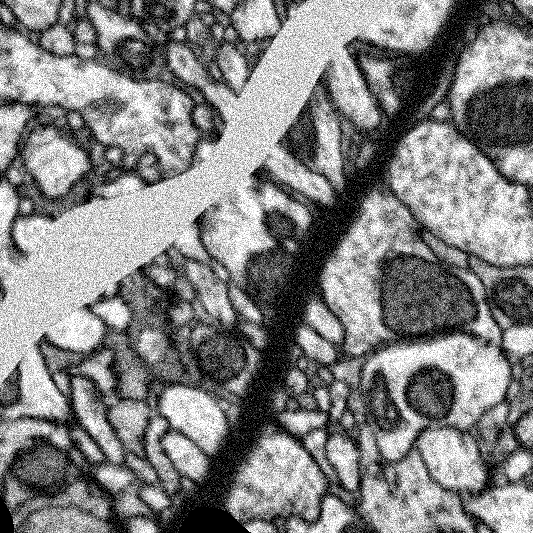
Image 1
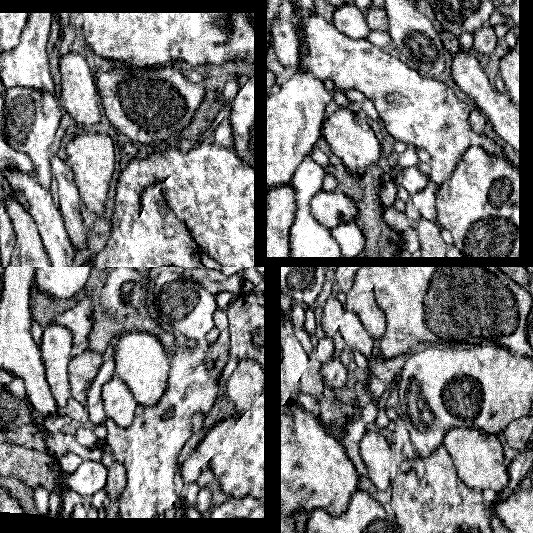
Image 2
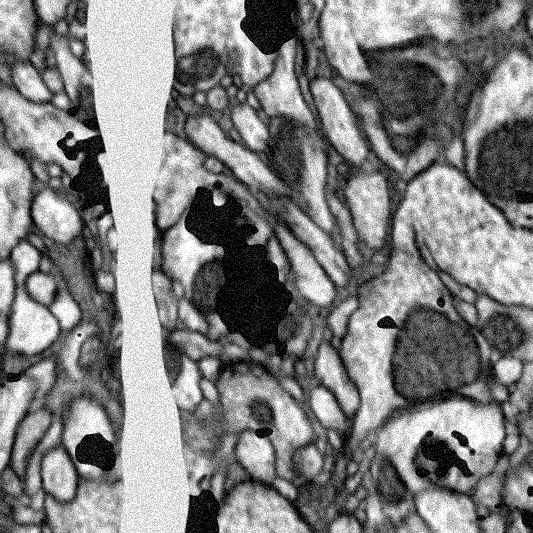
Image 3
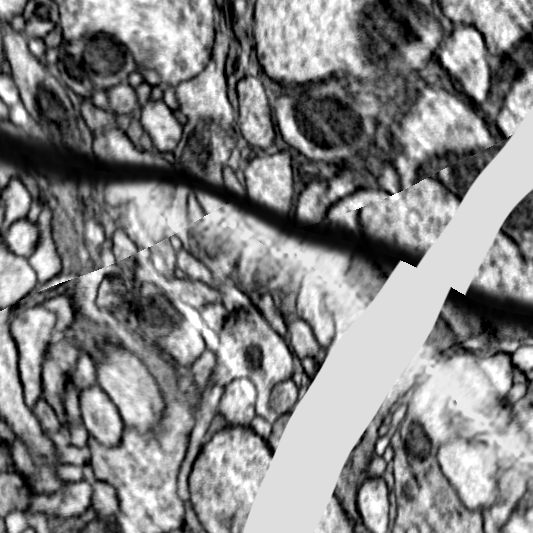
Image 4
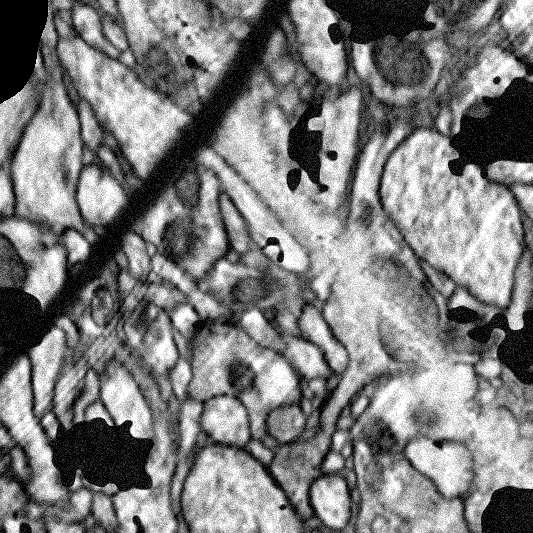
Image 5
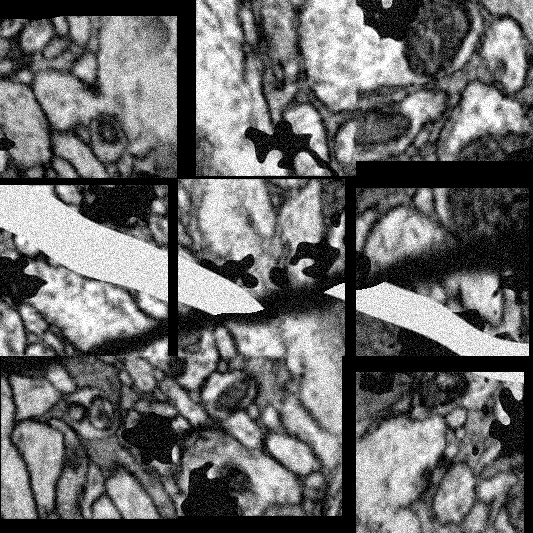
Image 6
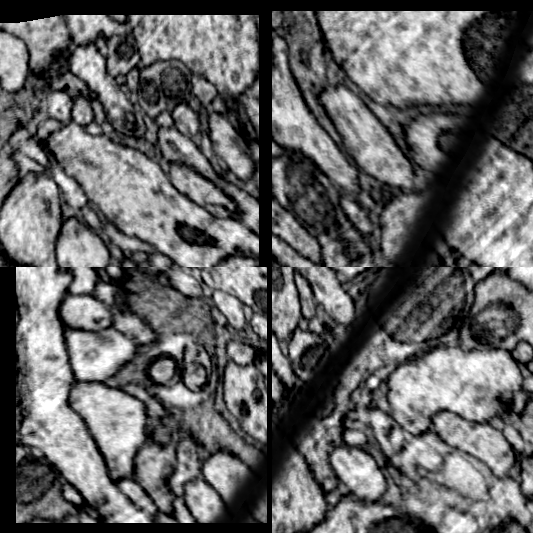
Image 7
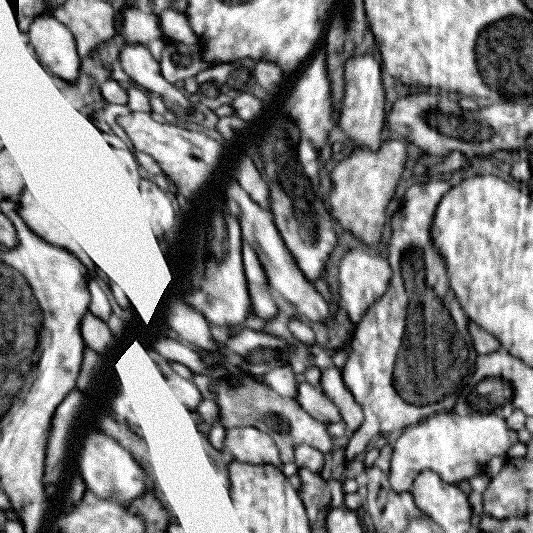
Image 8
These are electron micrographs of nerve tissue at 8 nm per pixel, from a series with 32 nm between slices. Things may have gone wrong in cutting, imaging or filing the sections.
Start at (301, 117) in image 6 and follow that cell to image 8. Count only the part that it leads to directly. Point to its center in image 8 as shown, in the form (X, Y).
(364, 99)

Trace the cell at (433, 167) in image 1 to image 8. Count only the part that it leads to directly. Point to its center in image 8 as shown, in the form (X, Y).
(511, 270)

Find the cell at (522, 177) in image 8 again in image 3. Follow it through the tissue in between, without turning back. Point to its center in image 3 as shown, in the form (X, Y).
(454, 154)

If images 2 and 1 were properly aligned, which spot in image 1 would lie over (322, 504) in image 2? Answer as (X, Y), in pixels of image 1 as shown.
(296, 510)

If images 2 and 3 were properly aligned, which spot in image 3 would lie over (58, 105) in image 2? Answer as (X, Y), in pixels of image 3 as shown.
(321, 136)

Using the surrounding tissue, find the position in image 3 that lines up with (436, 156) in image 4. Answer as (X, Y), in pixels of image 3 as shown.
(505, 129)

